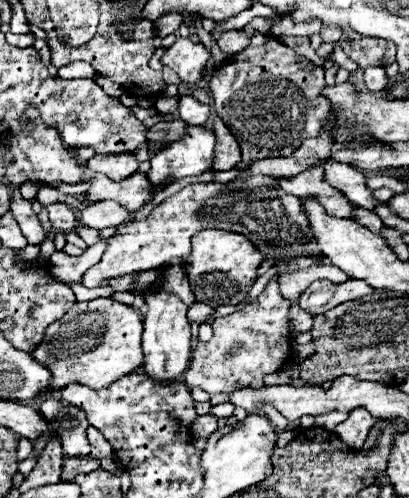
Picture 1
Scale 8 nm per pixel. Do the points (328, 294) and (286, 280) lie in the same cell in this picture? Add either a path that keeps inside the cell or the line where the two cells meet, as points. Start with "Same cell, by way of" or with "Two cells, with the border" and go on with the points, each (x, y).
Two cells, with the border (299, 305), (301, 295), (314, 282), (326, 279), (332, 282), (332, 284), (338, 285), (344, 284), (344, 282), (351, 279)

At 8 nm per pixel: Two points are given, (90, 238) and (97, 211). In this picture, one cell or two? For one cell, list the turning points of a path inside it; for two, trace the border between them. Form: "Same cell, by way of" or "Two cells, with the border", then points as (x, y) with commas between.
Two cells, with the border (78, 224), (99, 231)

